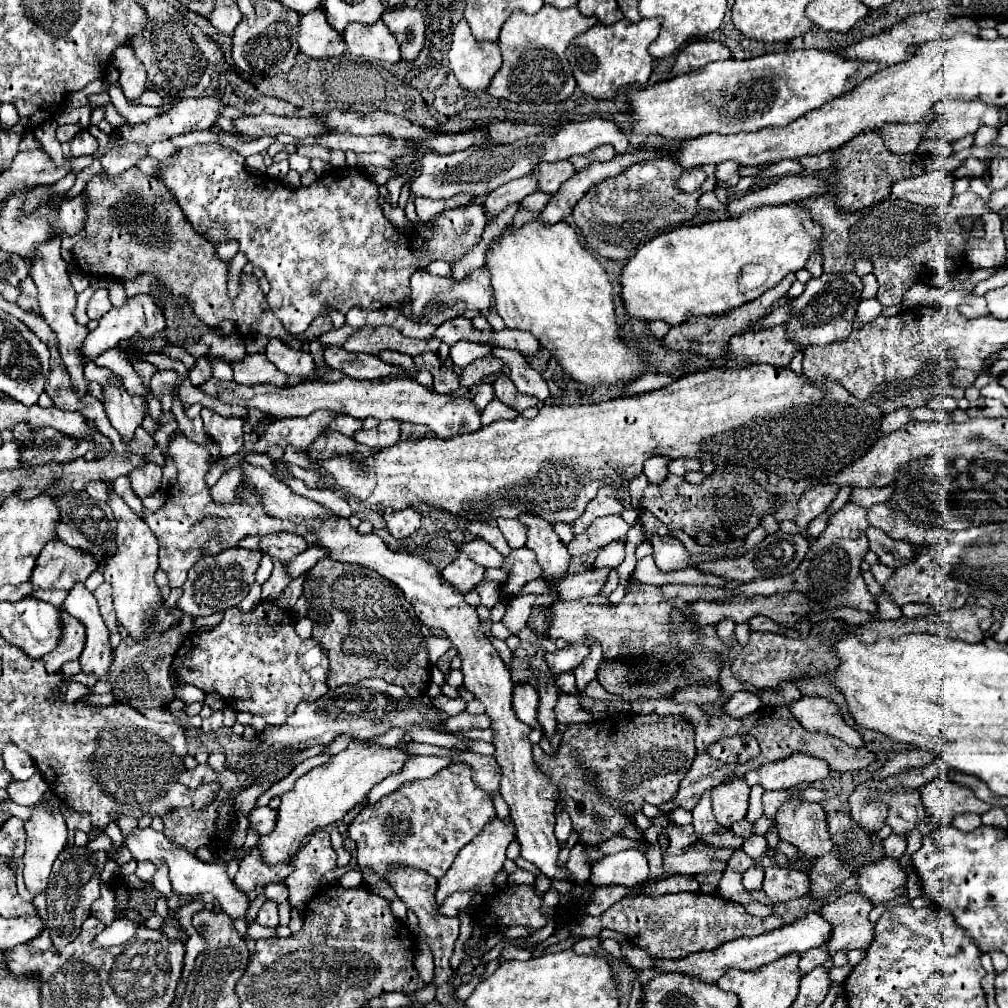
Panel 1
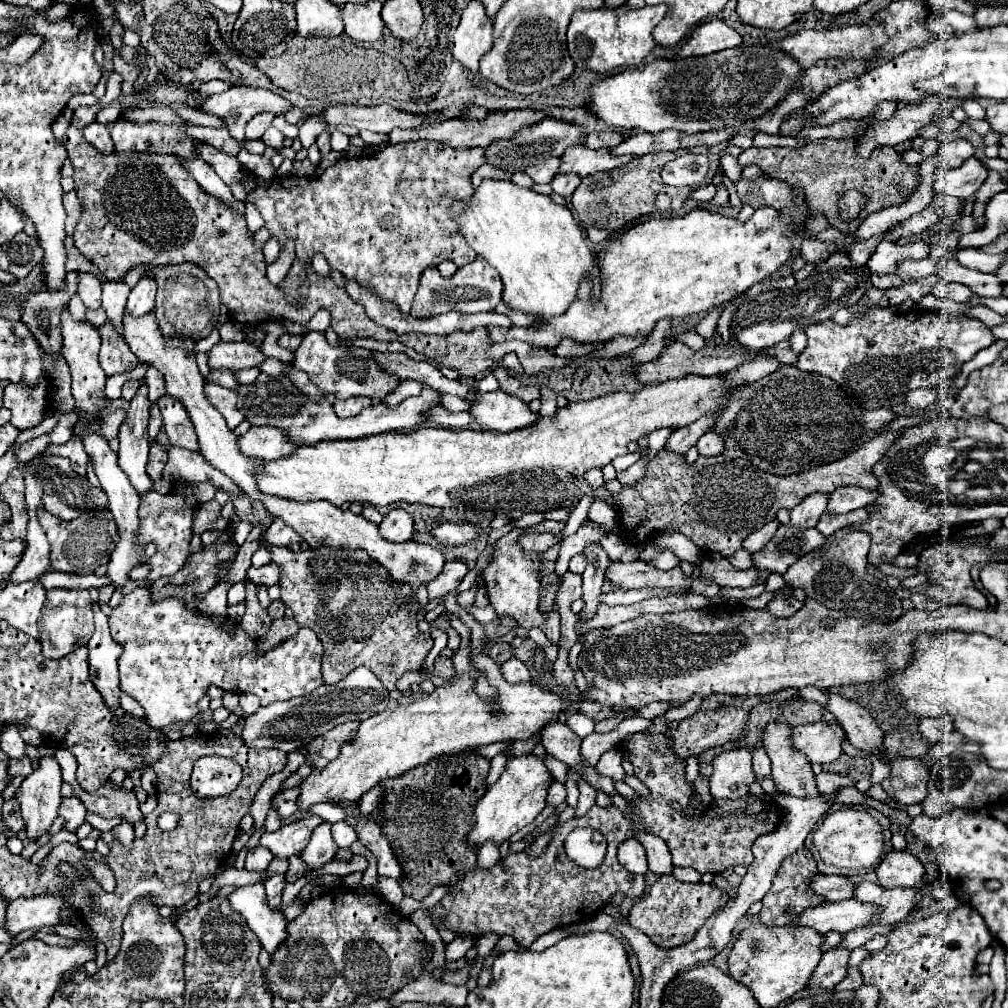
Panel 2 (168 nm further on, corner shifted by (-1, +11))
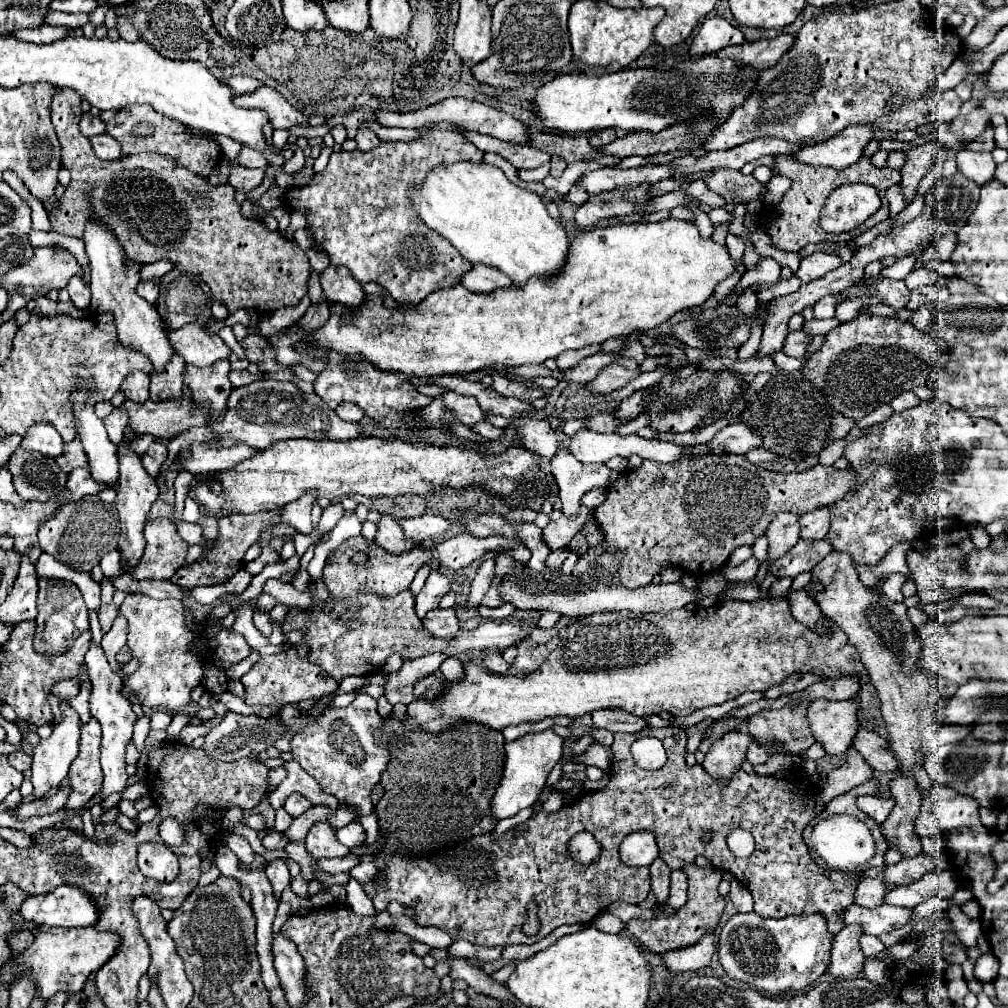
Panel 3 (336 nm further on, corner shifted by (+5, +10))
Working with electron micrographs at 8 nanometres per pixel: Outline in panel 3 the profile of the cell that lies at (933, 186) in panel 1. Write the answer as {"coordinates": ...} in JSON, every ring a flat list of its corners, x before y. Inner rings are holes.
{"coordinates":[[963,150,963,152,959,152,959,172,965,178,973,180,975,184,983,186,985,182,989,182,993,178,995,162,989,152]]}

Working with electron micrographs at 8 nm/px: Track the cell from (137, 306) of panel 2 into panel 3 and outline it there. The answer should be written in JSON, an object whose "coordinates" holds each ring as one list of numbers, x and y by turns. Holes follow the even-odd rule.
{"coordinates":[[161,278,151,280,140,280,137,285,137,294,141,298,145,298,147,302,155,302,155,298,159,296]]}

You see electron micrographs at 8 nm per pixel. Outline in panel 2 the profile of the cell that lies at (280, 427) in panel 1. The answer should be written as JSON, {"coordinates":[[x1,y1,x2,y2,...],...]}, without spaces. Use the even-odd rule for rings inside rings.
{"coordinates":[[251,427,245,435,239,437,239,449,245,457,257,457,263,461,281,459,291,455,297,449,279,429,275,427]]}

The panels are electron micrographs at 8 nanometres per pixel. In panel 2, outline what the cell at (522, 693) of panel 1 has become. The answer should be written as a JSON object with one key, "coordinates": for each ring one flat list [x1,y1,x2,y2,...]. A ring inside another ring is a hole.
{"coordinates":[[517,657,505,661,505,663,501,665,501,671,503,671,503,677,505,677,509,683,527,683,527,681,531,681,529,669,527,669]]}

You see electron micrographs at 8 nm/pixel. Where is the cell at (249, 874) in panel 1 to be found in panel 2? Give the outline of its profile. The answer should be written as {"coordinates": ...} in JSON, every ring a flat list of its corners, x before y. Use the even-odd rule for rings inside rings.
{"coordinates":[[309,815,305,819,293,821,289,825,283,825,279,831,275,833,265,833,261,837,261,845,267,847,275,857,291,857,297,855,305,849,313,829,317,825,321,825,323,819,317,815]]}

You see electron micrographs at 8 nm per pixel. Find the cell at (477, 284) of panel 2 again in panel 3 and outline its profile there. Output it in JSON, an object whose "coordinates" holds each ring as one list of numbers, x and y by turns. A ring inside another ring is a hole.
{"coordinates":[[473,266,469,272,465,272,461,276,461,286,467,288,469,292,477,292,477,294,491,294,499,288,509,288,511,280,501,274,495,268,489,266]]}

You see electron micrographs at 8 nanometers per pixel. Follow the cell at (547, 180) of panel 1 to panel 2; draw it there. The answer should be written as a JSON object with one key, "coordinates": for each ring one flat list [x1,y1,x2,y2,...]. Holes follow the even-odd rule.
{"coordinates":[[585,145,569,147,561,159,559,173,577,173,581,177,597,171,609,171,633,161,633,157,613,157,609,149,589,149]]}

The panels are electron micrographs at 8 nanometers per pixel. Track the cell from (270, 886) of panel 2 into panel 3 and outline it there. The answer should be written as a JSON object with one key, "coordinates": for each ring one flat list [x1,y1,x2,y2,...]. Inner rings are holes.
{"coordinates":[[273,860,273,862,265,868,265,872,267,872,267,878,269,878,271,886,273,886,273,896,275,896,275,900,279,900,283,888,289,886,289,882,291,882,287,864,285,864,283,860]]}

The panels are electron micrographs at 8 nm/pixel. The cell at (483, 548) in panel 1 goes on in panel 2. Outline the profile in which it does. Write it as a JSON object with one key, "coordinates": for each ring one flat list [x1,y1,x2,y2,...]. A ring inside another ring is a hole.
{"coordinates":[[441,523,429,529,429,535,447,547,455,547,475,539,475,527,469,523]]}

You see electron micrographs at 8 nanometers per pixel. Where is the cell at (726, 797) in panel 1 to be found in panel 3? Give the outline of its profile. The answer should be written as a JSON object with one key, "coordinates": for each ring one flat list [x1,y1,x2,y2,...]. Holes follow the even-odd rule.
{"coordinates":[[729,732,721,740,717,740,711,750,705,754,703,768,707,774,715,780,729,782,737,770,741,770,741,764,745,762,747,746,753,742,749,734,743,732]]}

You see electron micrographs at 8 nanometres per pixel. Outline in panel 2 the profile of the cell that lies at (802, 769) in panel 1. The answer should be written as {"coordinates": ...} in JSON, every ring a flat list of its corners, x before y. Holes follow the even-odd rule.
{"coordinates":[[807,723,793,729,793,743,799,751,807,755,811,763,831,763,835,761,843,749,843,741,847,739,845,731,839,723]]}

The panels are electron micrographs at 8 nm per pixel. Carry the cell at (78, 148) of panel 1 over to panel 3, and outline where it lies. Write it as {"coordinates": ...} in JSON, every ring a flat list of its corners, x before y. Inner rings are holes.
{"coordinates":[[99,134,99,136,91,136,91,146,97,154,97,158,101,160,117,160,121,158,121,146,115,138,111,138,109,134]]}

